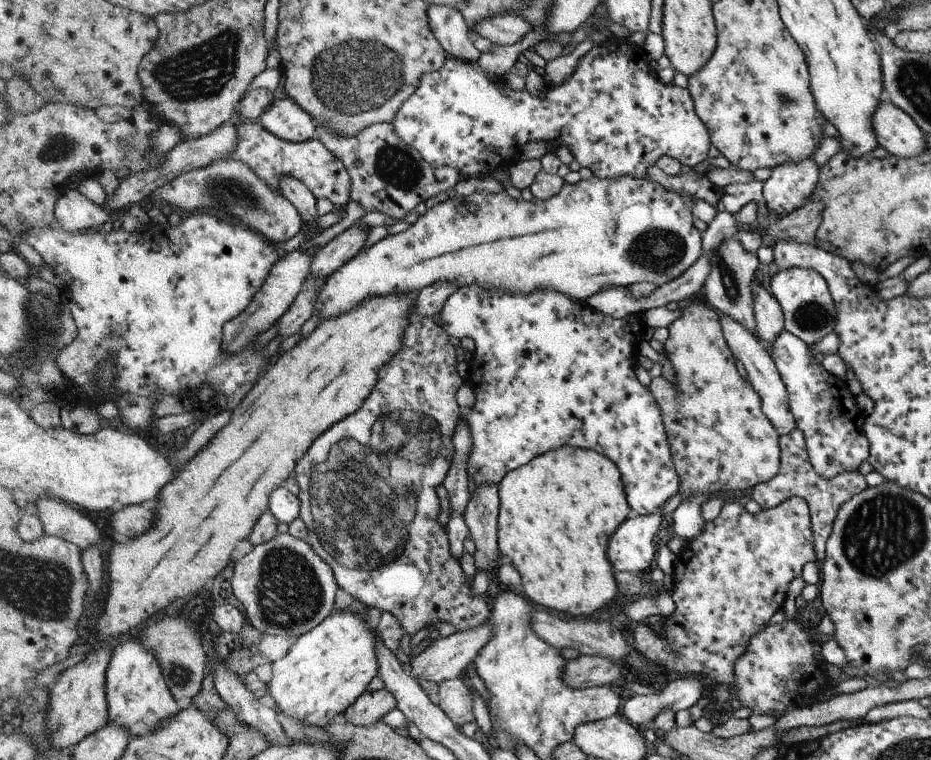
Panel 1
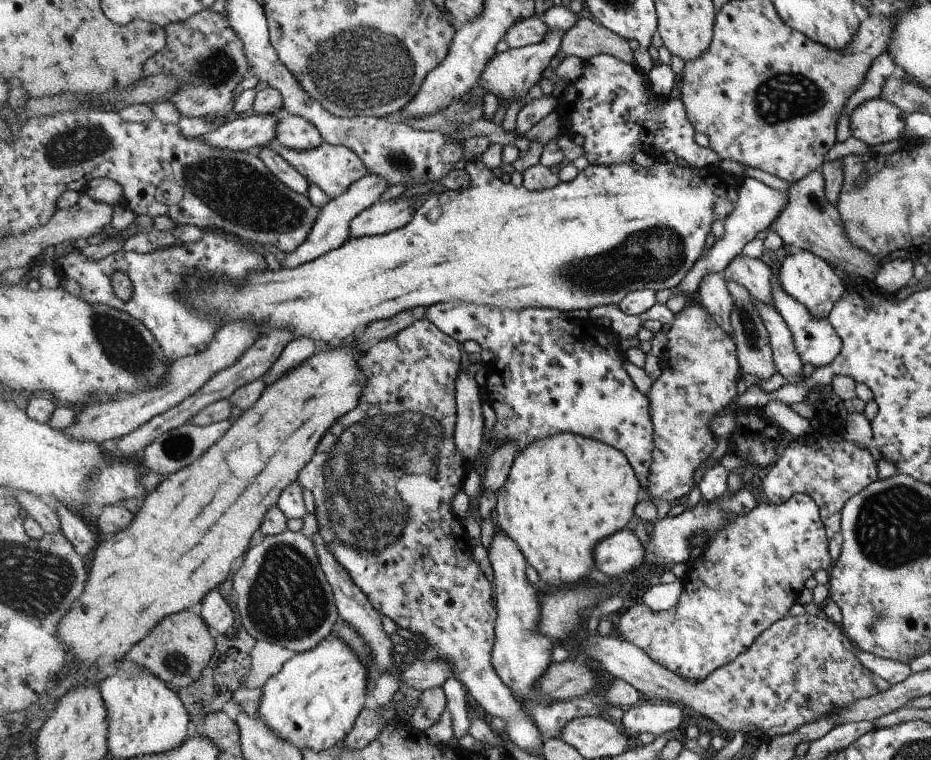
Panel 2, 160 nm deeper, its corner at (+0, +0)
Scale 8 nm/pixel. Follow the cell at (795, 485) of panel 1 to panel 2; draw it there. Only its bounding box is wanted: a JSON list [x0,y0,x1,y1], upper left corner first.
[762,433,879,561]

